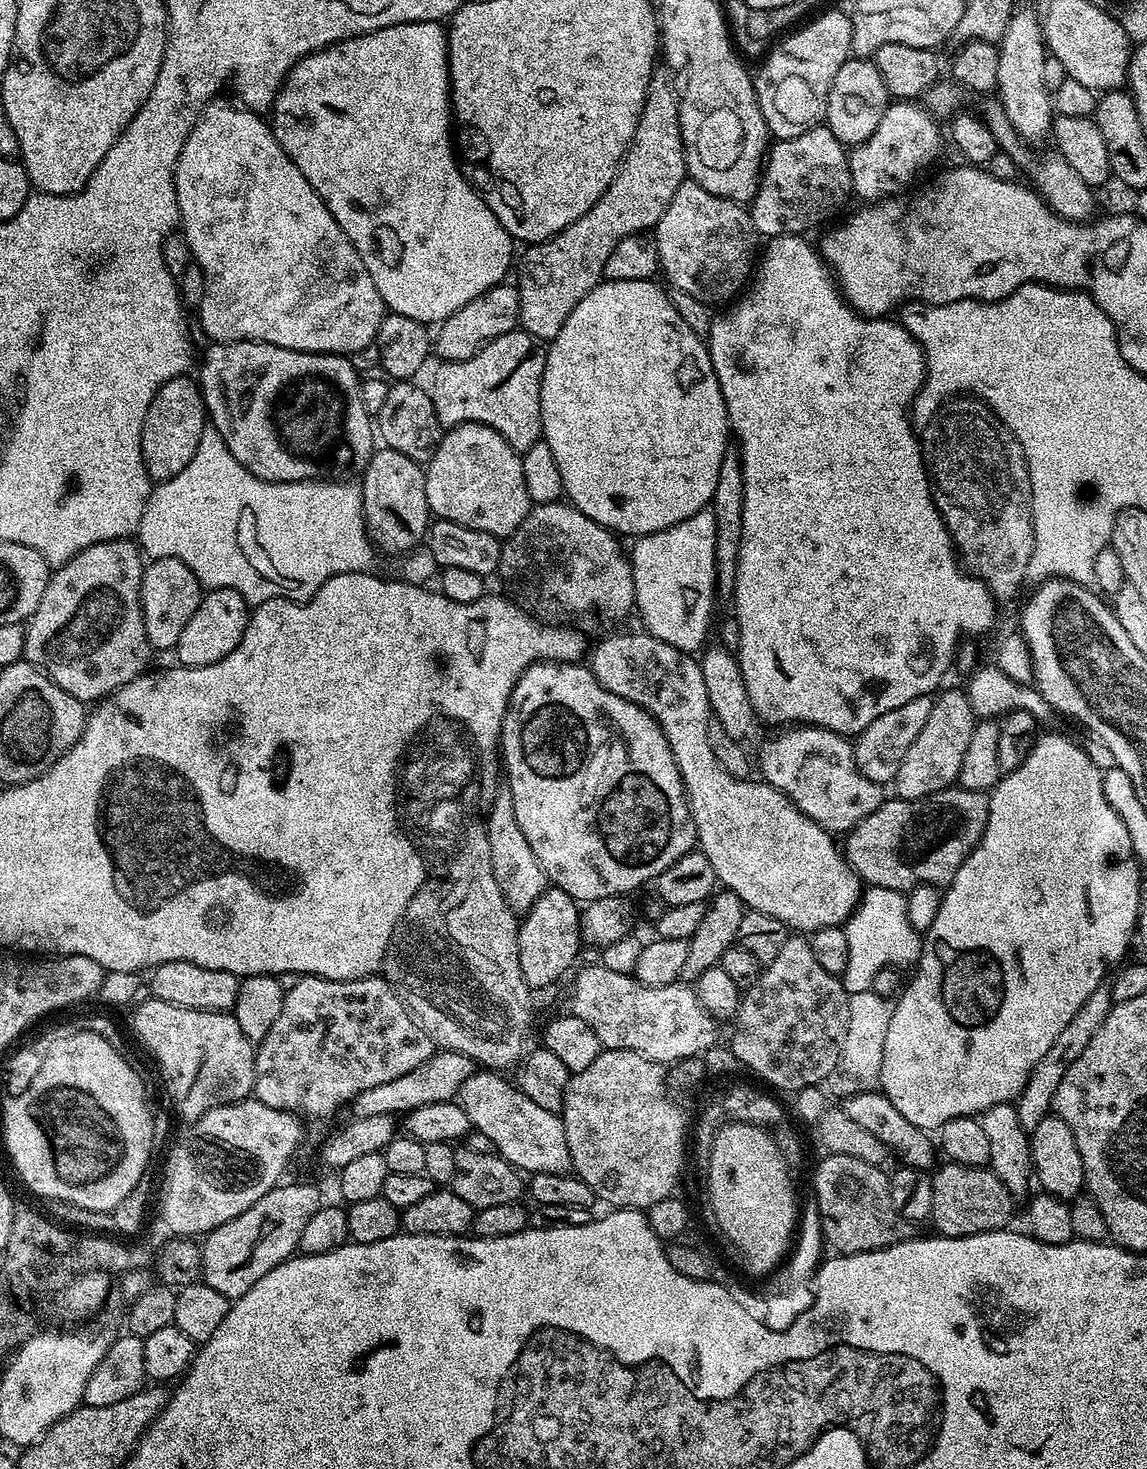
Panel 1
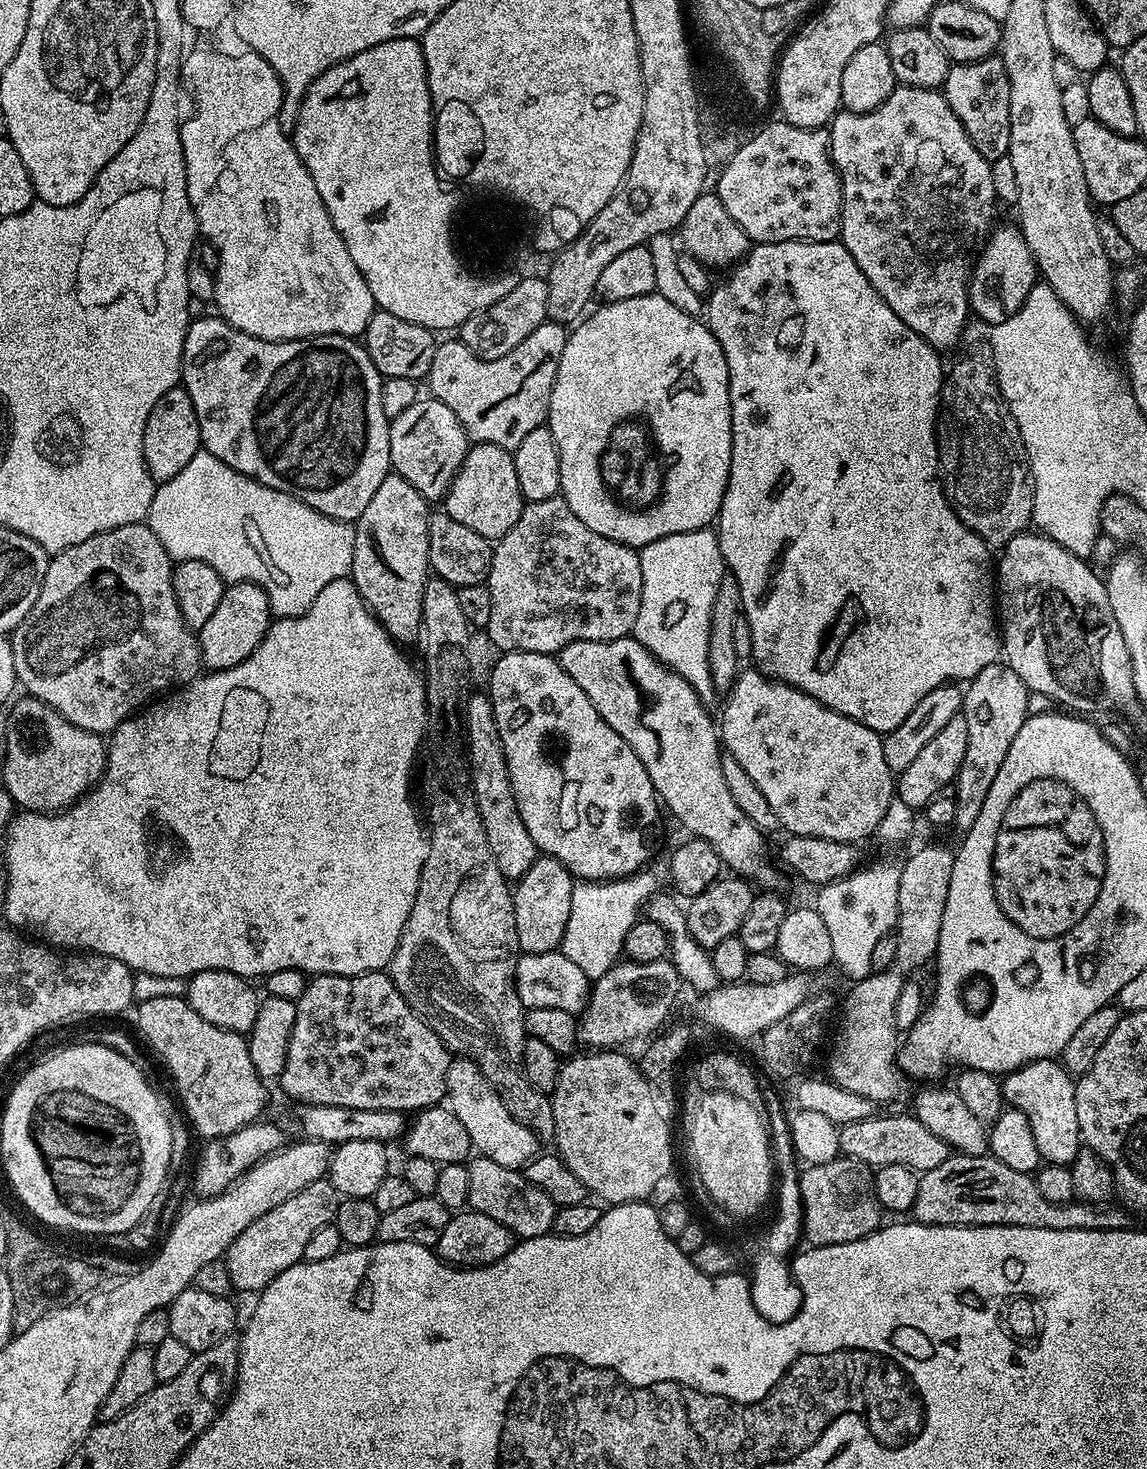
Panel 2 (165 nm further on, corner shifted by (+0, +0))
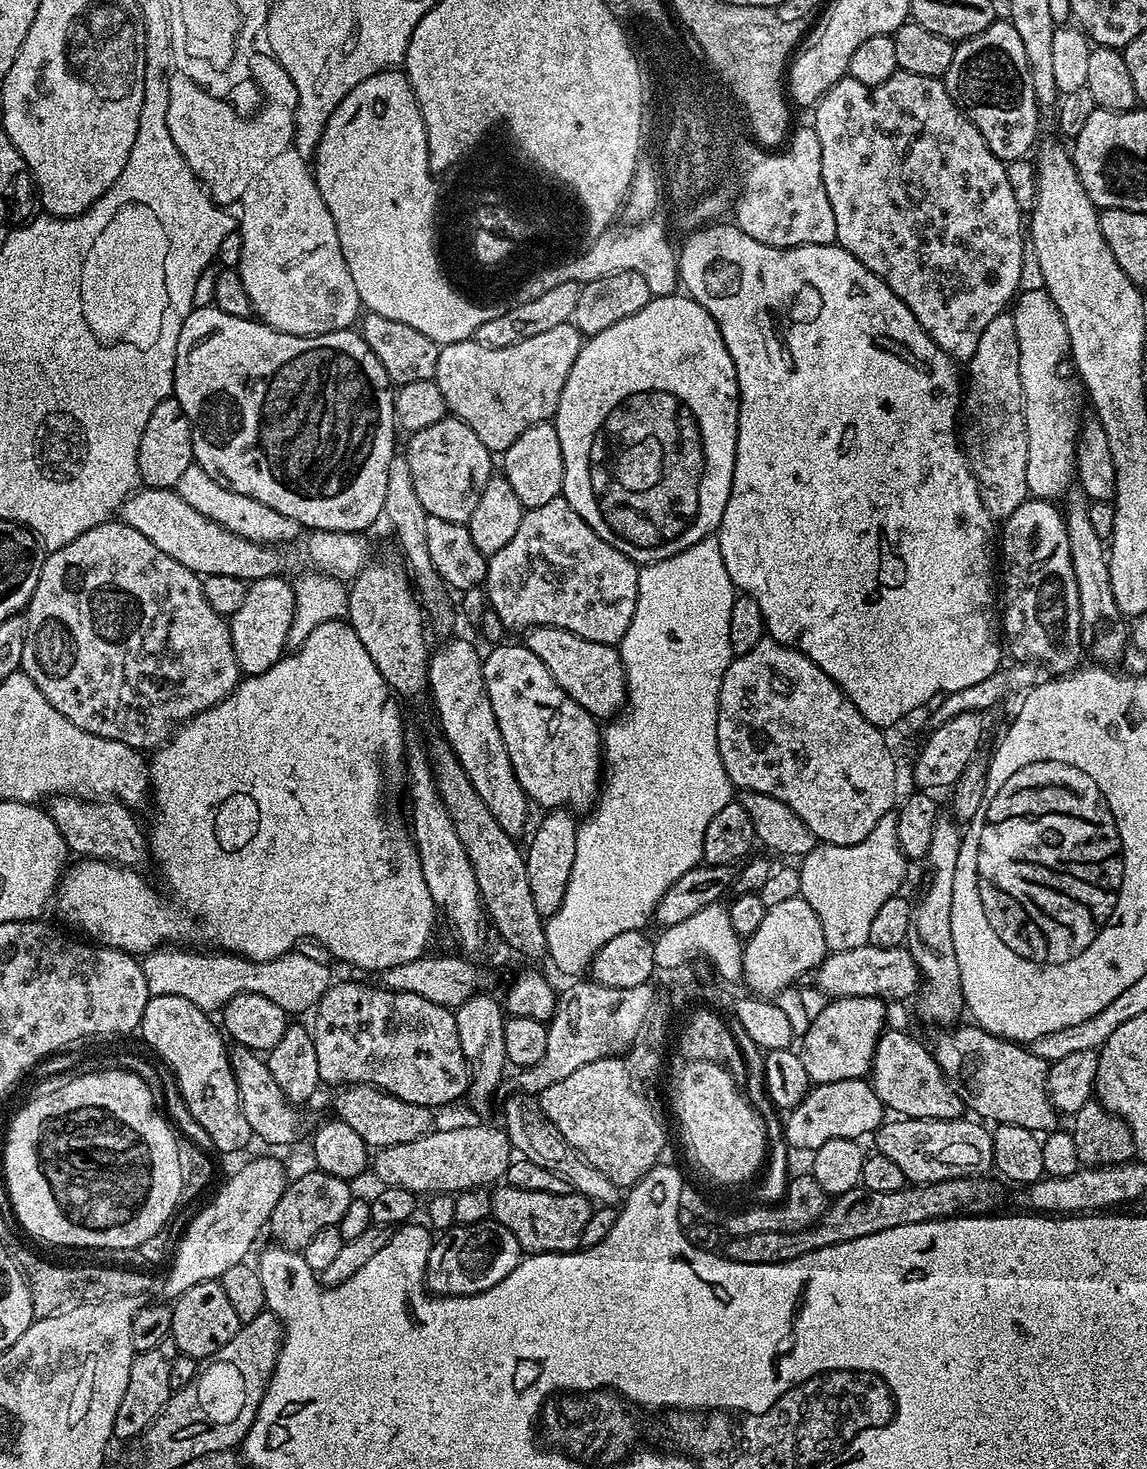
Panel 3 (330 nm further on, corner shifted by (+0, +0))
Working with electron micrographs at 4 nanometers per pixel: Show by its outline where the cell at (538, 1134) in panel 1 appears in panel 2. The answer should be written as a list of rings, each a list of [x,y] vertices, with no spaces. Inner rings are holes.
[[[453,1059],[446,1070],[446,1086],[447,1103],[459,1121],[466,1126],[473,1149],[479,1155],[498,1162],[498,1166],[517,1170],[523,1169],[524,1165],[537,1155],[537,1136],[506,1110],[502,1098],[494,1091],[473,1060]]]

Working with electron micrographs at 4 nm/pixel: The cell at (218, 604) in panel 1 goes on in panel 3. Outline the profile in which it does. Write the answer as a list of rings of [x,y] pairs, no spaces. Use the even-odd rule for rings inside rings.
[[[283,575],[258,578],[246,587],[242,606],[230,617],[228,629],[238,658],[238,666],[244,676],[257,676],[274,666],[285,655],[290,622],[294,622],[296,589],[284,581]]]

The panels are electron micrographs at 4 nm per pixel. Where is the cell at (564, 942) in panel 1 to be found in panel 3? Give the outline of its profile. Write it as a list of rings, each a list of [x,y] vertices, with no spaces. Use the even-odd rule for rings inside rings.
[[[554,808],[543,813],[540,825],[526,847],[526,874],[530,877],[530,895],[534,898],[534,910],[542,918],[554,915],[566,898],[566,886],[570,882],[570,870],[574,866],[576,829],[578,820],[567,808]]]

